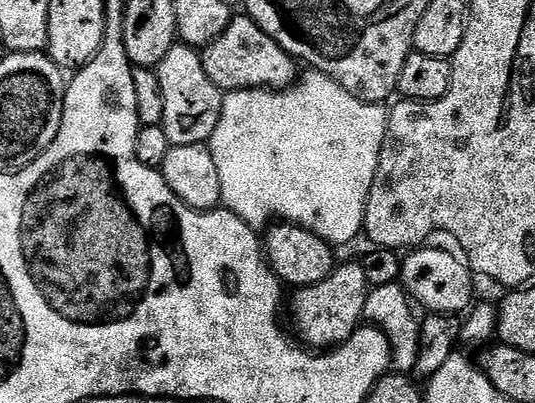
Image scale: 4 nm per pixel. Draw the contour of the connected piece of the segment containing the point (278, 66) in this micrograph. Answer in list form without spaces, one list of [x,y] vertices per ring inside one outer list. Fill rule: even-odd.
[[[250,16],[232,17],[229,28],[217,36],[202,51],[203,67],[213,80],[218,90],[230,92],[232,90],[285,90],[296,81],[296,59],[291,57],[277,40],[272,38],[258,26]]]

